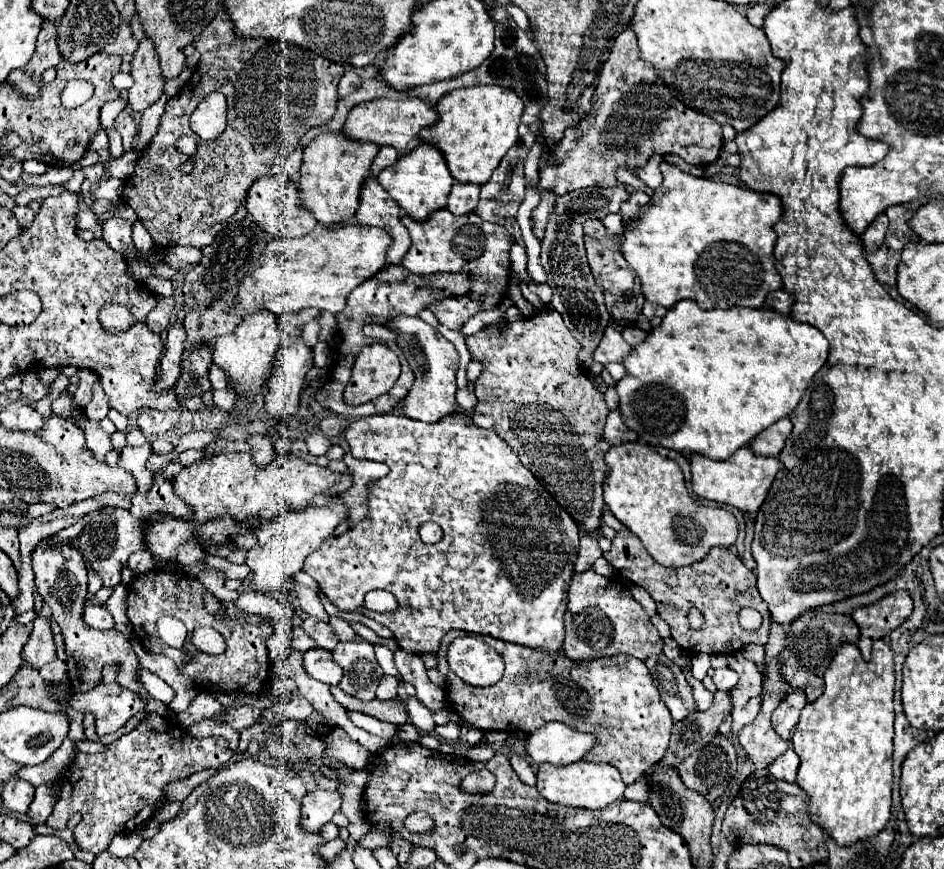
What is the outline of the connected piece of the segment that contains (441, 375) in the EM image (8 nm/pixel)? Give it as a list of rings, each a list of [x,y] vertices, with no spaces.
[[[399,316],[387,324],[393,332],[399,334],[397,344],[403,346],[403,354],[415,374],[415,382],[407,396],[401,400],[401,410],[407,418],[421,420],[421,422],[439,422],[443,416],[457,412],[459,404],[455,400],[457,384],[455,384],[455,372],[459,368],[459,354],[455,346],[445,340],[433,326],[425,324],[423,320],[415,318],[405,318]]]

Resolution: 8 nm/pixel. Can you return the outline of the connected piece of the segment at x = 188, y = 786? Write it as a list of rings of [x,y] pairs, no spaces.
[[[217,770],[195,772],[195,774],[191,774],[189,778],[169,782],[169,784],[165,786],[165,802],[181,802],[181,800],[185,800],[185,798],[191,794],[191,790],[193,790],[199,782],[207,780],[207,778],[209,778],[211,774],[215,774],[215,772],[217,772]]]

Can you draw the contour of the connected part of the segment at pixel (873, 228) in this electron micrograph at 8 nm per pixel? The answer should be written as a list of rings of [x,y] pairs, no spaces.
[[[879,214],[879,216],[873,220],[873,224],[863,232],[861,242],[863,242],[863,248],[865,248],[867,252],[873,252],[873,250],[877,250],[877,248],[883,244],[887,226],[889,226],[887,216],[885,216],[885,214]]]

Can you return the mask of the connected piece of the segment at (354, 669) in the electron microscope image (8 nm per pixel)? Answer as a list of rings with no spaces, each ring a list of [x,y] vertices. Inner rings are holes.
[[[355,636],[351,642],[339,642],[333,656],[345,670],[339,688],[363,702],[375,700],[375,688],[383,676],[383,670],[377,664],[373,644],[361,636]]]

